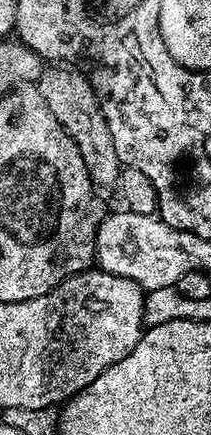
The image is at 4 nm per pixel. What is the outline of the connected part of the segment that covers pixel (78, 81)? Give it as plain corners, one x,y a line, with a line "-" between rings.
55,66
52,68
55,69
52,72
50,69
46,73
41,84
41,91
49,110
57,118
59,125
67,131
69,138
73,138
96,185
118,185
121,165
117,158
117,150
113,150
113,138
109,134
109,126
105,122
105,114
99,105
95,87
84,73
83,76
79,73
82,71
76,70
74,67

